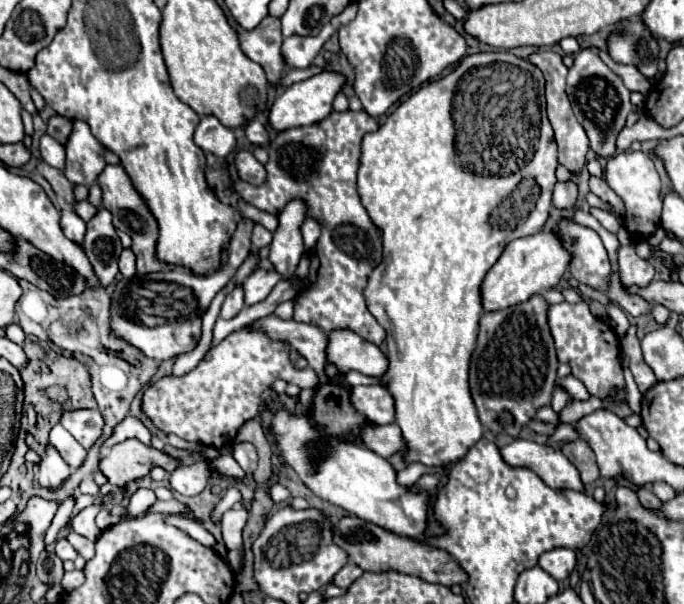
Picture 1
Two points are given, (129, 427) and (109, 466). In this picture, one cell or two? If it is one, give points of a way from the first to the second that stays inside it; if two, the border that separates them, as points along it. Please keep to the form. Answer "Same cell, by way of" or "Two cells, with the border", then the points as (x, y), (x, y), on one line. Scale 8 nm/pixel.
Two cells, with the border (103, 456), (113, 445), (132, 438), (138, 439), (147, 447), (152, 448)

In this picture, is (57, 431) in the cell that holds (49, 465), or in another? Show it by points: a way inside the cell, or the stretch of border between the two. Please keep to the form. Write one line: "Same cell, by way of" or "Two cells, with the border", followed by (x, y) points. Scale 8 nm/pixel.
Two cells, with the border (49, 443), (53, 445), (53, 447), (55, 447), (57, 451), (59, 451), (61, 457), (72, 467), (72, 470)

